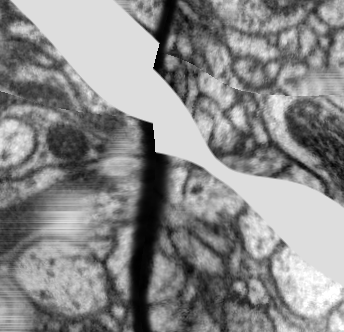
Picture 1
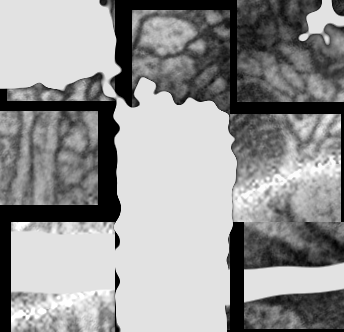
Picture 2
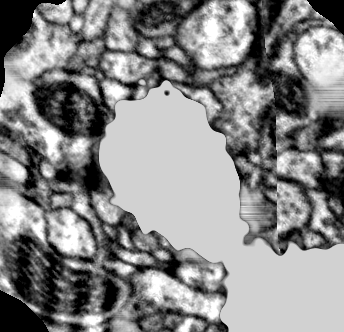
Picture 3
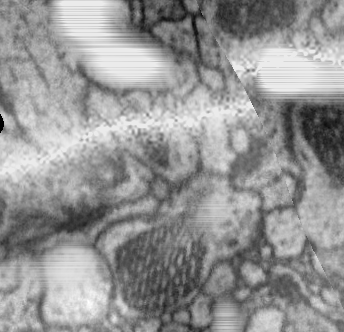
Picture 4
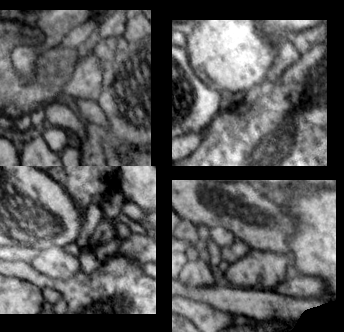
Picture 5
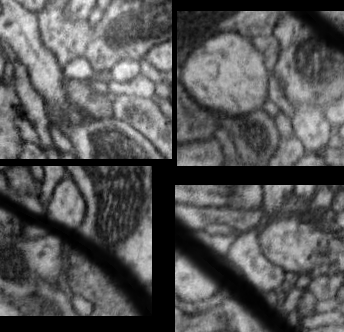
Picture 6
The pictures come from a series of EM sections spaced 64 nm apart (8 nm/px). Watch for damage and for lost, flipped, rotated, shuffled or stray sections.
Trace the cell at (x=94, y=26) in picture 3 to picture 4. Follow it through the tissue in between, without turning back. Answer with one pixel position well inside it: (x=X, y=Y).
(x=174, y=331)

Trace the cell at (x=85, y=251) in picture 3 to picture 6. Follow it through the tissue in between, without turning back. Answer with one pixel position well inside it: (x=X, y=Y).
(x=67, y=211)

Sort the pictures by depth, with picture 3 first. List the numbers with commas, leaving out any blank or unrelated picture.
3, 6, 1, 2, 5, 4

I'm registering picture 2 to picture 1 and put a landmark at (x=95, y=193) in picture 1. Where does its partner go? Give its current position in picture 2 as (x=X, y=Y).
(x=250, y=232)

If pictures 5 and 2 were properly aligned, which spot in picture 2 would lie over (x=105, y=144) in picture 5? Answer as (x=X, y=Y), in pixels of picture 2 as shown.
(x=204, y=93)

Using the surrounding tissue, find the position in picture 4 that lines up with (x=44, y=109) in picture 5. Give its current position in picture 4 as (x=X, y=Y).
(x=262, y=285)

